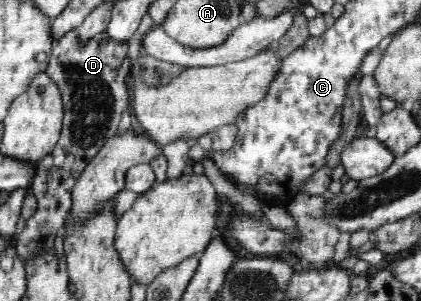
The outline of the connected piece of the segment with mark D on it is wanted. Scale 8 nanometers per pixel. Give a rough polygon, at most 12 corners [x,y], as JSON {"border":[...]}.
{"border":[[54,42],[63,126],[38,162],[25,264],[54,248],[81,171],[130,104],[128,43]]}

